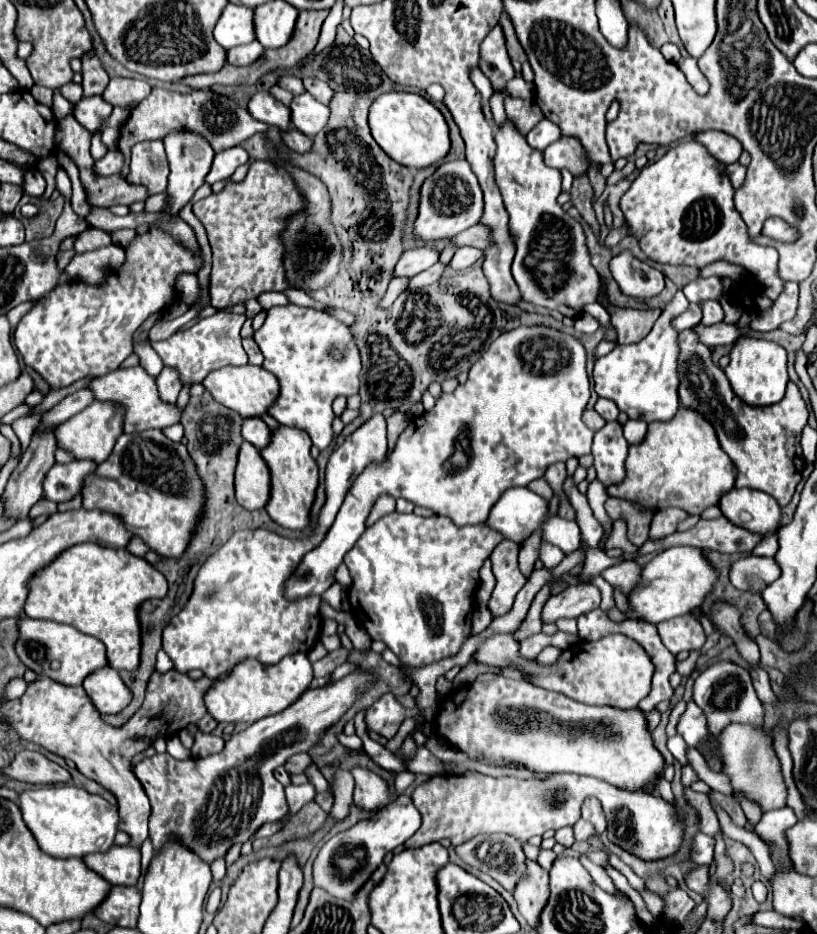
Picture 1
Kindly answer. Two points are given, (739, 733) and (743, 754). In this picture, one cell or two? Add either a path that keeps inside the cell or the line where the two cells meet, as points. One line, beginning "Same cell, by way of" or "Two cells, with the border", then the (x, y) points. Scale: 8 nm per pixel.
Same cell, by way of (742, 744)

